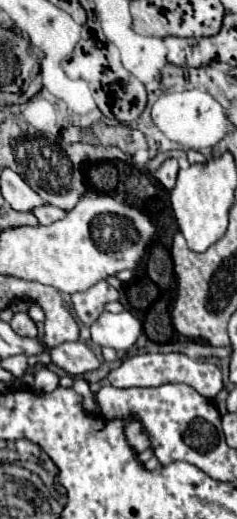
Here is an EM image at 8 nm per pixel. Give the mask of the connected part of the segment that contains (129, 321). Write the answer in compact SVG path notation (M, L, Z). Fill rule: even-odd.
M104 311L94 323L92 323L92 341L100 347L112 347L116 351L130 349L136 339L142 333L140 321L130 313L108 313Z

